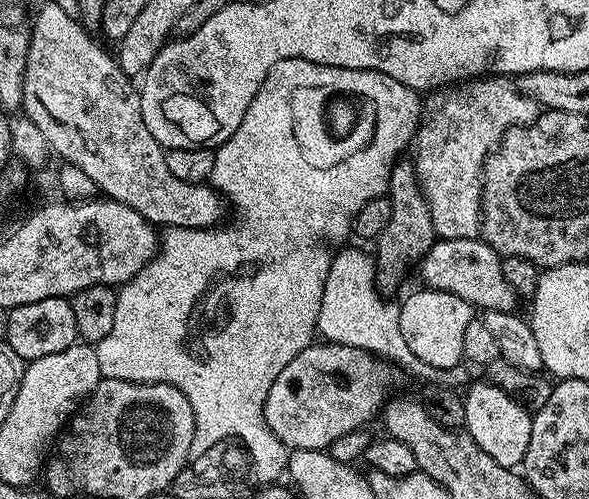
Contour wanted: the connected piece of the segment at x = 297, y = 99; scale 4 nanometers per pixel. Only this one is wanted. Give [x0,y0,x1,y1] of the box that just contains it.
[95,58,423,483]

